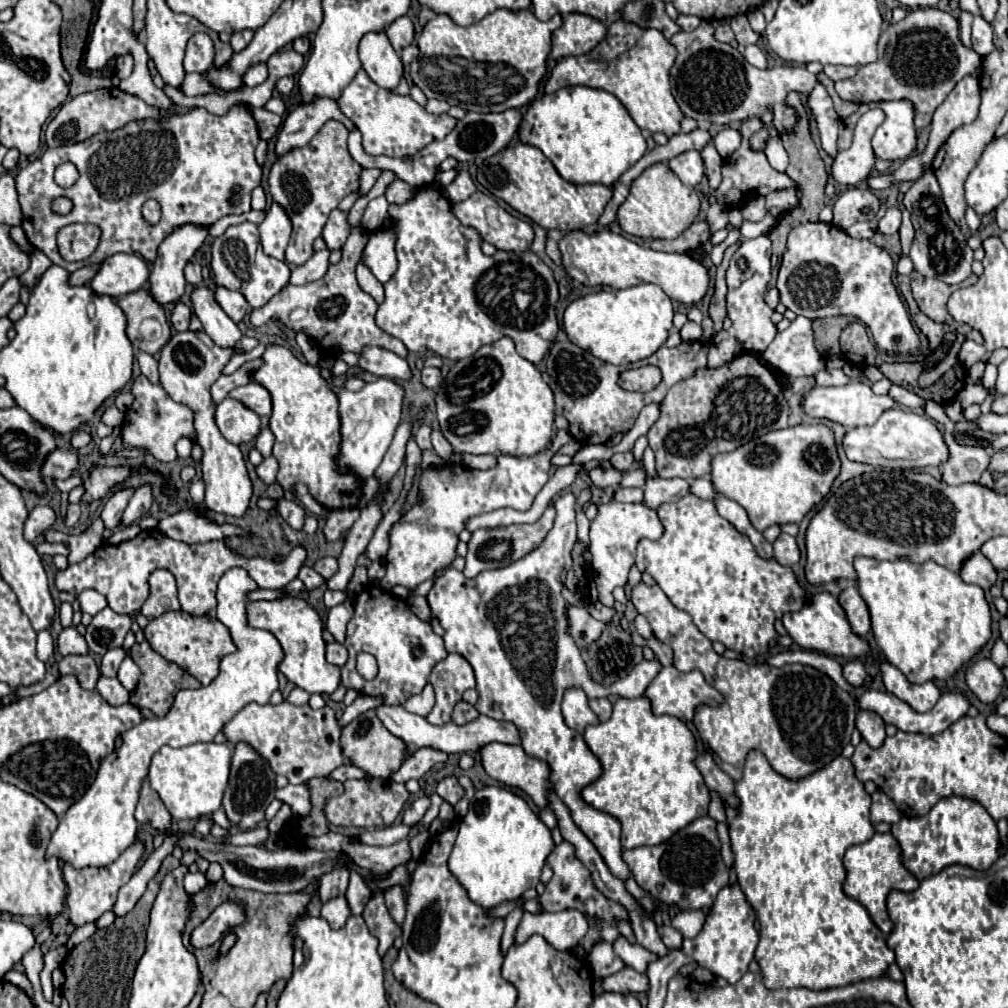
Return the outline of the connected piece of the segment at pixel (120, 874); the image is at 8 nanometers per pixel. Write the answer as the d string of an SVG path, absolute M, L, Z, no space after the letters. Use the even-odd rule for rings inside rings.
M137 840L133 846L129 846L111 866L105 868L83 868L83 870L75 870L69 864L63 866L63 880L67 884L67 898L65 898L65 906L69 910L69 922L73 926L83 926L87 922L95 922L103 912L111 910L115 900L117 900L117 890L129 882L129 878L133 876L137 862L143 856L143 844Z

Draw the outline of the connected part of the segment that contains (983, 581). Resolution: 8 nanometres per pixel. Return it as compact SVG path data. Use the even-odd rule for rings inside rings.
M973 552L965 562L963 568L959 570L959 576L969 582L969 584L977 584L983 590L991 588L997 580L997 572L993 568L993 564L981 554L981 552Z

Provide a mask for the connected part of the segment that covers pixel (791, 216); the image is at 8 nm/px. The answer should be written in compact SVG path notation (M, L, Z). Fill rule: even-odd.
M791 92L791 94L787 96L787 104L797 110L799 122L797 122L797 128L795 128L795 130L783 132L781 140L783 140L783 146L785 146L785 150L787 150L787 154L789 154L787 174L799 184L799 190L803 192L803 198L801 198L799 206L793 208L793 210L789 210L789 212L785 212L785 214L779 218L777 226L769 232L769 238L771 238L771 244L773 244L773 254L775 254L777 258L781 258L783 252L785 252L787 234L791 232L791 228L795 228L797 224L803 224L803 222L817 222L817 220L819 220L819 212L821 212L823 206L825 206L825 202L823 202L823 198L825 198L823 190L825 190L825 184L827 184L827 178L829 178L829 174L827 174L827 170L825 170L825 164L823 164L823 160L821 160L821 156L819 156L819 150L817 150L817 146L815 146L815 142L813 142L813 138L811 138L811 132L809 132L811 110L807 108L805 98L803 98L799 92Z

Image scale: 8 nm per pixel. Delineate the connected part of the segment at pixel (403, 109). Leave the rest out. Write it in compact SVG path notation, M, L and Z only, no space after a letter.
M363 68L357 72L357 76L351 80L351 84L341 92L337 100L341 112L353 120L357 130L363 134L363 148L371 156L413 156L433 140L443 140L457 124L455 118L449 114L429 114L421 104L417 104L409 94L401 96L395 90L379 88Z

